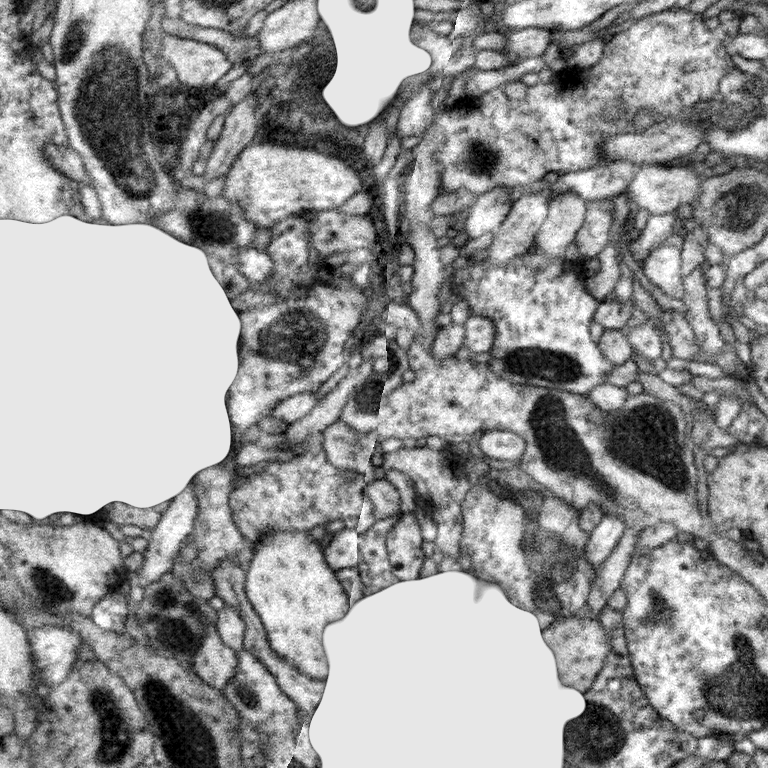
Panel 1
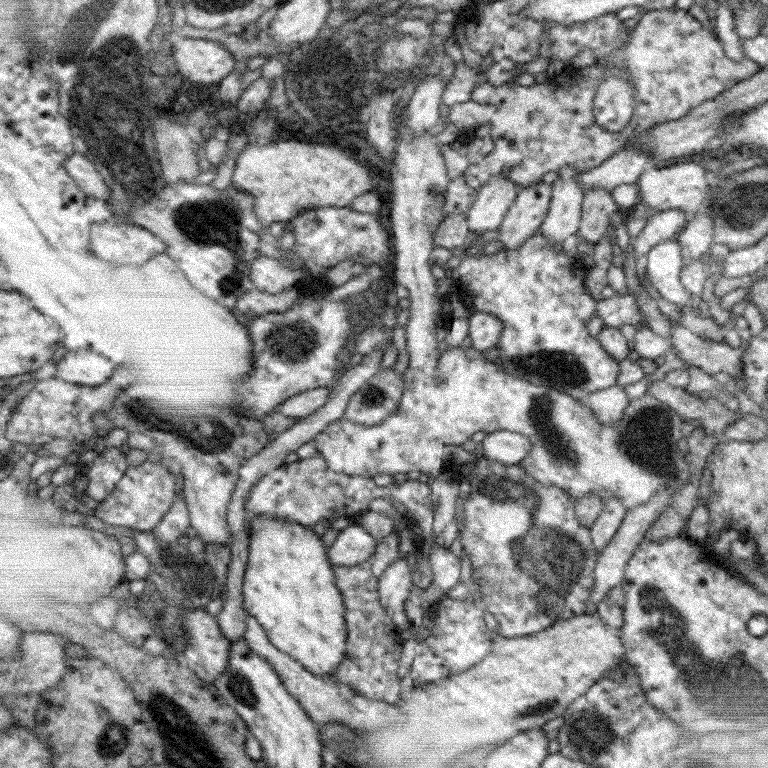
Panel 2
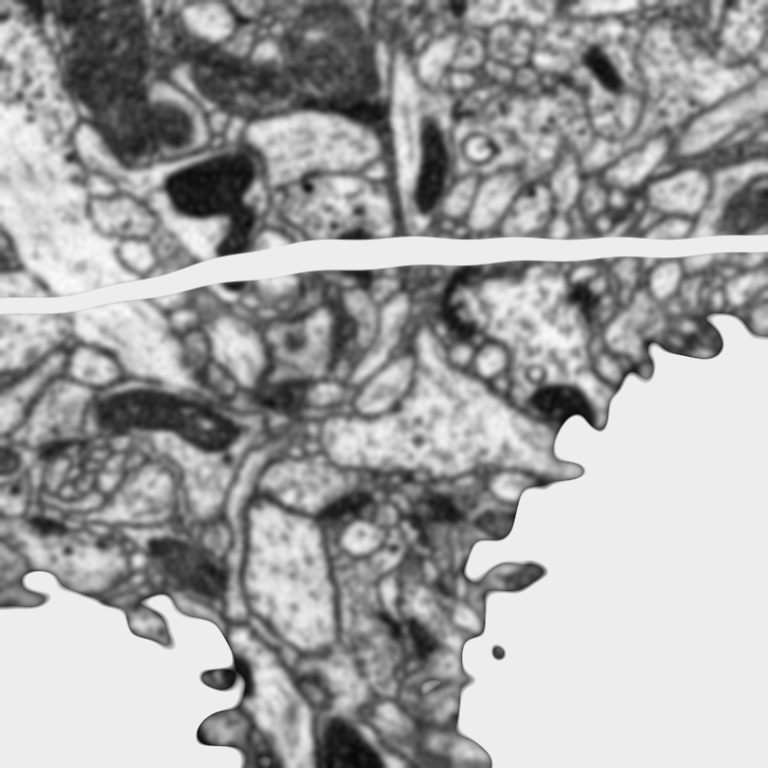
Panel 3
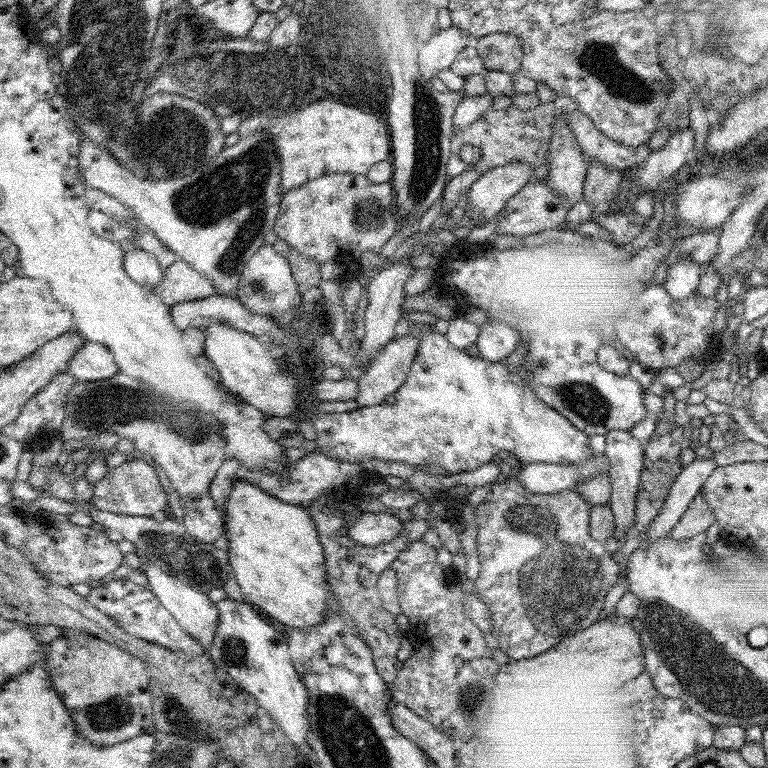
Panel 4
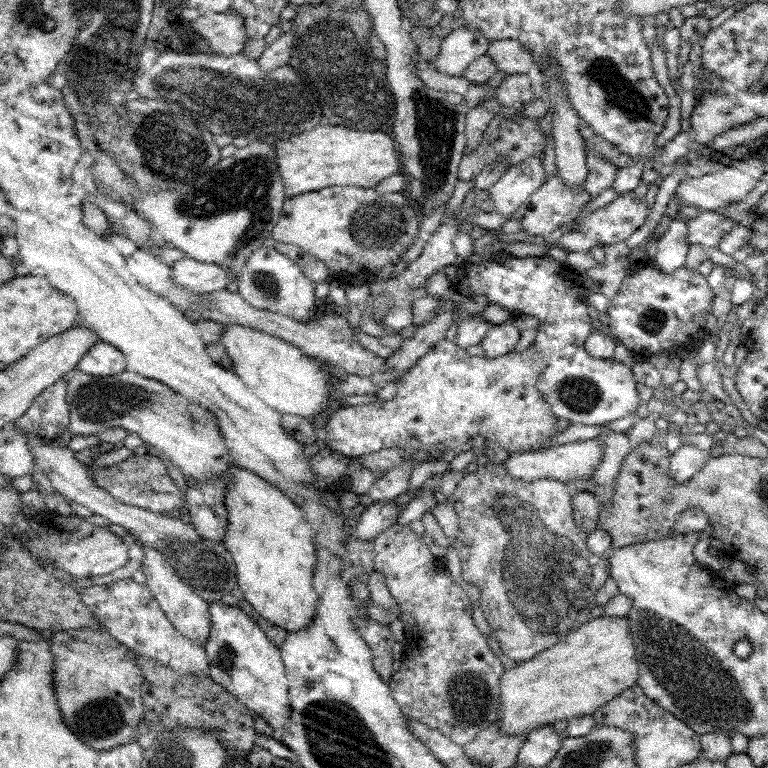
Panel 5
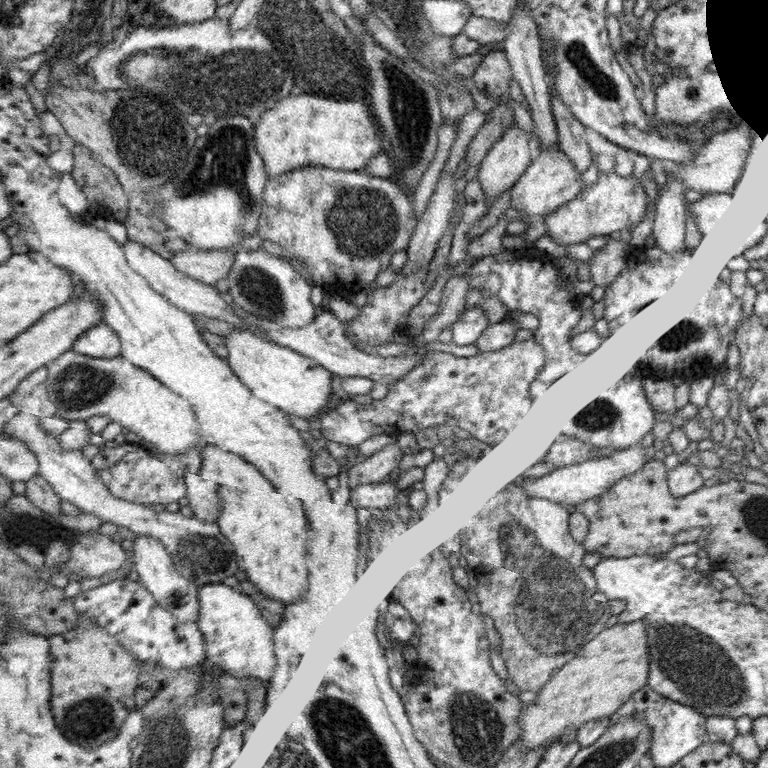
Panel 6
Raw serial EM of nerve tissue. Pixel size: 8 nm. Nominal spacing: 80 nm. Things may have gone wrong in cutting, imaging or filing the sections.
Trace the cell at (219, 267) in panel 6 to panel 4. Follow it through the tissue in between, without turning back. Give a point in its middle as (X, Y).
(181, 284)

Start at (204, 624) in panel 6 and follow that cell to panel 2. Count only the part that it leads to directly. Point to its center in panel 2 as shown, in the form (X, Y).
(290, 742)

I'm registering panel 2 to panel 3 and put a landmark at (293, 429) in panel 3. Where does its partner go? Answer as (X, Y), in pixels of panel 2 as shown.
(289, 437)

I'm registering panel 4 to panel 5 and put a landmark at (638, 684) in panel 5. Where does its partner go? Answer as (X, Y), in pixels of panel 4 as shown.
(648, 674)

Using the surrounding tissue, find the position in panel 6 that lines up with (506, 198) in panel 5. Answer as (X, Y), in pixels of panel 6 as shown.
(488, 187)

